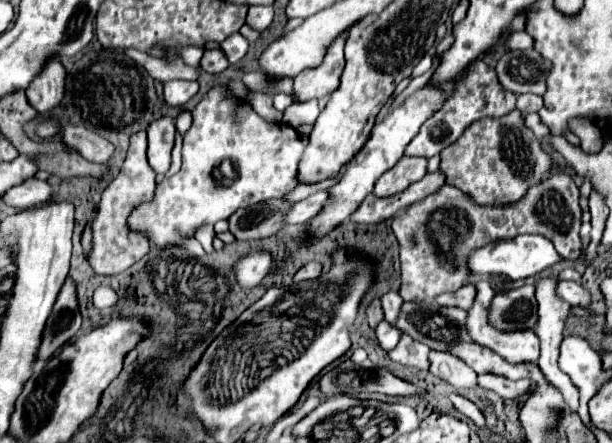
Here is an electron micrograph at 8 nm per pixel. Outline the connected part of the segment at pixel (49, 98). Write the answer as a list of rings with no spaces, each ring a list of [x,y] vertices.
[[[50,60],[40,76],[26,90],[26,98],[32,108],[40,114],[52,112],[62,104],[62,96],[66,92],[66,70],[60,60]]]

